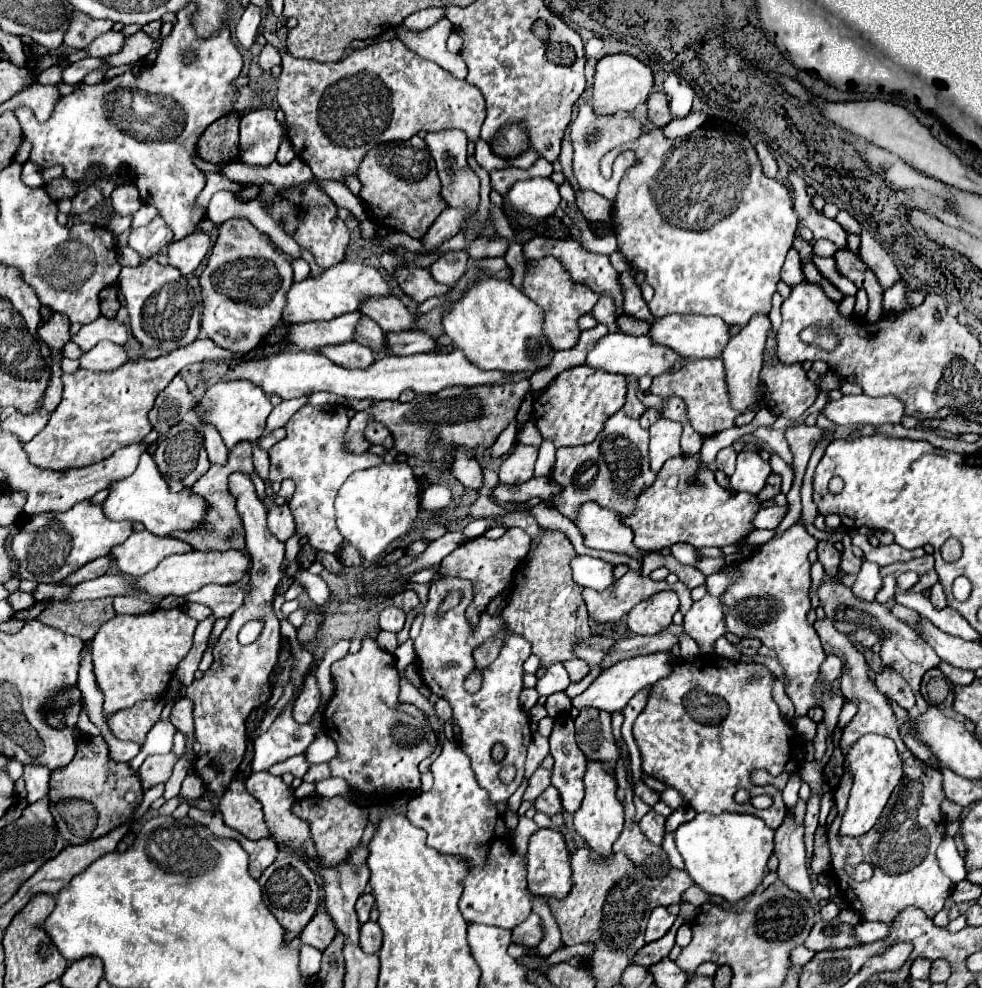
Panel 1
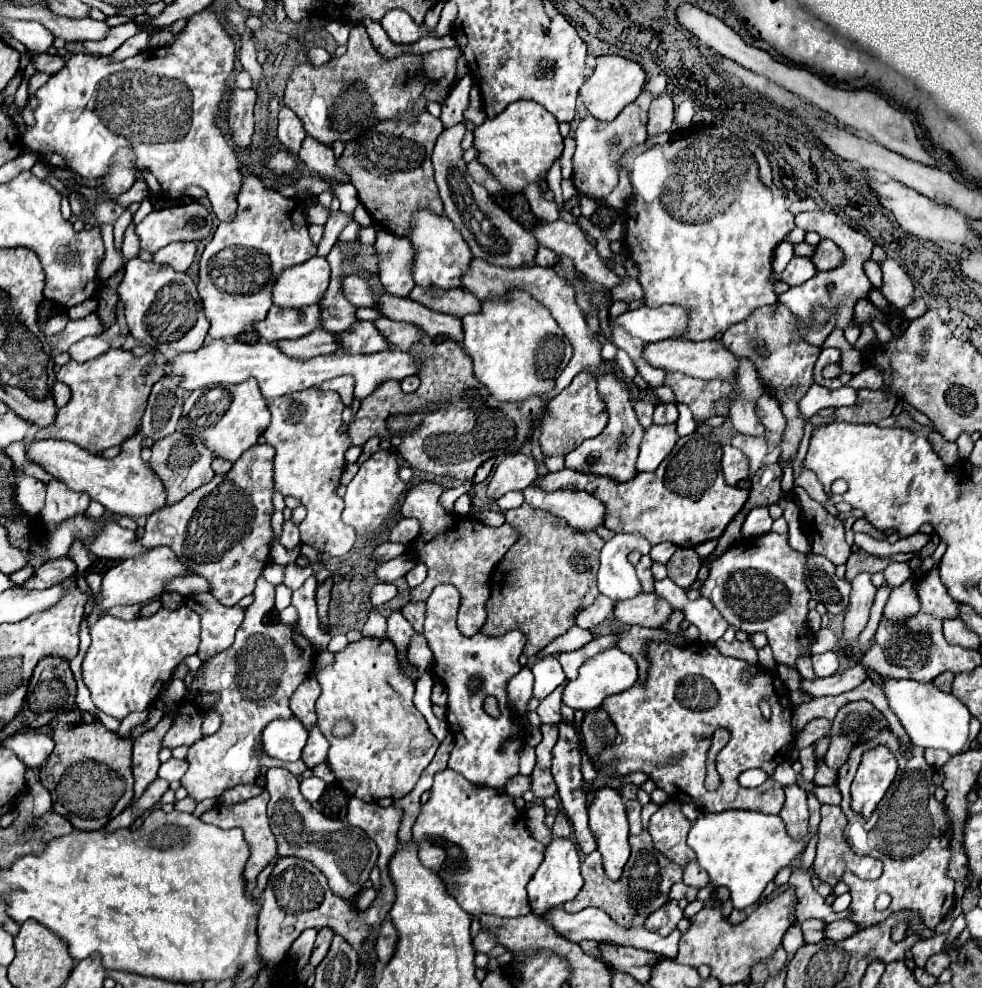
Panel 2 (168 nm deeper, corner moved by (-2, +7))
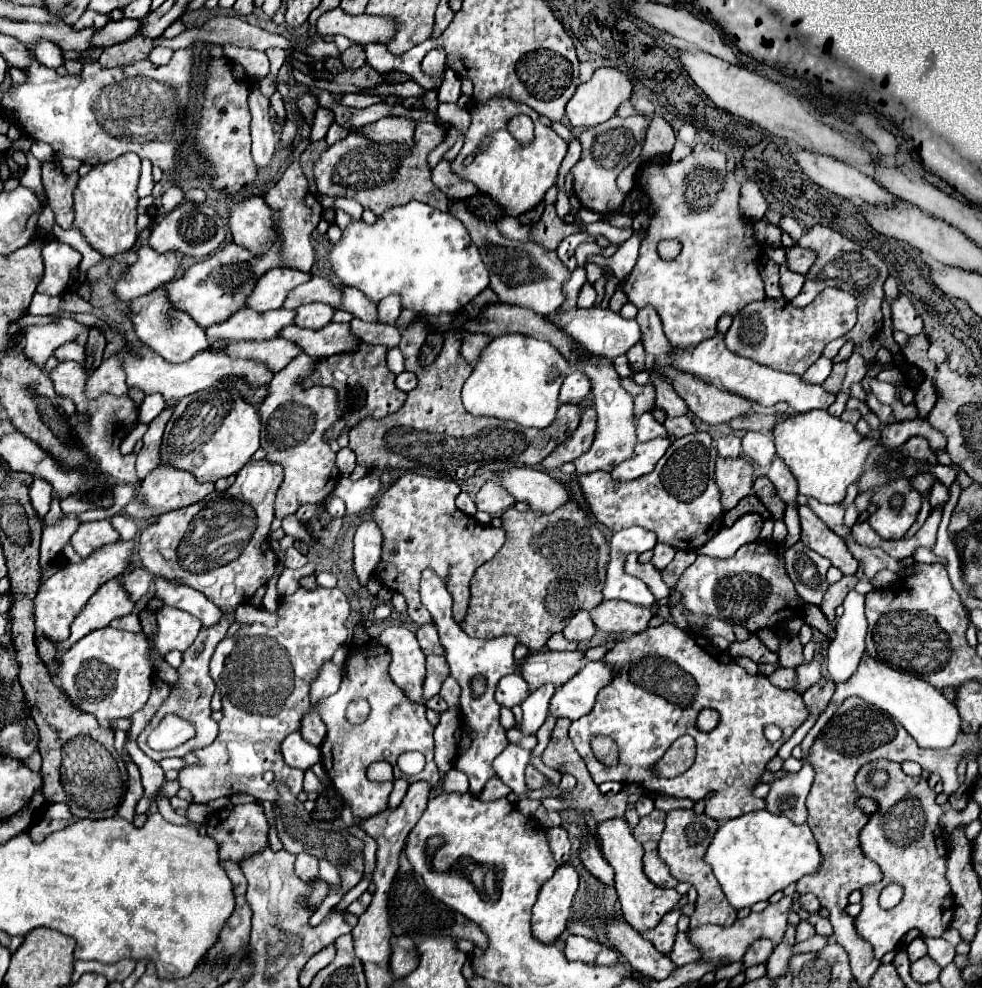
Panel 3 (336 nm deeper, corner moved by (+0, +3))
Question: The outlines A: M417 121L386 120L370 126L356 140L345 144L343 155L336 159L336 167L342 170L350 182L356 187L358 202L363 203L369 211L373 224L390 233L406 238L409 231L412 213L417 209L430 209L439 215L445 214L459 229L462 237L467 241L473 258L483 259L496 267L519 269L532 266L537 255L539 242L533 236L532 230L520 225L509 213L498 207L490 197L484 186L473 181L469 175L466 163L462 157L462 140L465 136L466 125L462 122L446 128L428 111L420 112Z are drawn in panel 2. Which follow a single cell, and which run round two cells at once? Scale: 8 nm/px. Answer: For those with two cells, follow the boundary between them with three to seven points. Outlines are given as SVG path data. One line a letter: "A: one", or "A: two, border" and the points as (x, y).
A: two, border (446, 128), (436, 138), (431, 153), (433, 179), (444, 213)

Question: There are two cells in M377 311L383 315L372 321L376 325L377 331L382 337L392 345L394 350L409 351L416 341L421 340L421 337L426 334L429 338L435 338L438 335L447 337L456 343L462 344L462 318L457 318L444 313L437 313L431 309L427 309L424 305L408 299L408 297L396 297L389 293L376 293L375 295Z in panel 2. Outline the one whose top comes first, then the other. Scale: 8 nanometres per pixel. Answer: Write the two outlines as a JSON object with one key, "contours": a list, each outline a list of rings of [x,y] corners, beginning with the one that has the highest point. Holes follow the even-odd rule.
{"contours":[[[[376,293],[377,311],[392,321],[410,323],[424,331],[429,338],[438,335],[462,344],[462,318],[427,309],[424,305],[389,293]]],[[[379,317],[372,322],[394,350],[409,351],[412,345],[424,336],[424,331],[421,328],[410,323],[392,321],[386,317]]]]}

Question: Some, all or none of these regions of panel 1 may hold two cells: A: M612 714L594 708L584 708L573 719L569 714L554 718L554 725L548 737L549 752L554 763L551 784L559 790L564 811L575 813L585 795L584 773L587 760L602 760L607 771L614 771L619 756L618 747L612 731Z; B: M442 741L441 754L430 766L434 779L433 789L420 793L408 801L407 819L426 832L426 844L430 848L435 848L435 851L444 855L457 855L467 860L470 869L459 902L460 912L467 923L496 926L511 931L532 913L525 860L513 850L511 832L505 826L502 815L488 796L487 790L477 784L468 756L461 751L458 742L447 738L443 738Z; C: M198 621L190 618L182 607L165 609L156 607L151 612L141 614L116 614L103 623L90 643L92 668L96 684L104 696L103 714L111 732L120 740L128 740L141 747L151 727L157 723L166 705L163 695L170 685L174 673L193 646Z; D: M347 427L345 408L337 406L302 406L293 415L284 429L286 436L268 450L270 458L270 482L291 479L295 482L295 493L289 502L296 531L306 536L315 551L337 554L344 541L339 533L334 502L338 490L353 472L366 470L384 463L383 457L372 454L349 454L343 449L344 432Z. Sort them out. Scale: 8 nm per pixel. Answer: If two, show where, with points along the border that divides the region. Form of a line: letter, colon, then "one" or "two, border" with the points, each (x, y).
A: two, border (574, 719), (576, 743), (578, 748), (588, 758)
B: one
C: two, border (162, 696), (154, 695), (141, 699), (128, 707), (112, 711), (106, 717)
D: one

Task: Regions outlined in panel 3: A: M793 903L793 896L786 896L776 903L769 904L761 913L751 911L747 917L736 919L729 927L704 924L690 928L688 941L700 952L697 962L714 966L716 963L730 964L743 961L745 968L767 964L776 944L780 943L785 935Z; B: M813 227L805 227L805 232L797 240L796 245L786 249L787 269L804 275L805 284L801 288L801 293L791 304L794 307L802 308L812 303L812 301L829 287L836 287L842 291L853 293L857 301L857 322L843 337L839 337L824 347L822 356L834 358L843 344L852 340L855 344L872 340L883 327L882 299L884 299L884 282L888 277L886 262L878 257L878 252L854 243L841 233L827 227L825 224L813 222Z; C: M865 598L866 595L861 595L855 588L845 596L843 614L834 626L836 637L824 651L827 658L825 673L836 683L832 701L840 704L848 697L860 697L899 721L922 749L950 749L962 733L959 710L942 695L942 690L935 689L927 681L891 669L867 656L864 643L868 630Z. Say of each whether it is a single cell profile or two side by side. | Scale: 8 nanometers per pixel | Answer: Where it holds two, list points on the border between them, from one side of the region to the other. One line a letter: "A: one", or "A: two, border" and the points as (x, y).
A: two, border (775, 944), (766, 938), (758, 939), (744, 954), (743, 960)
B: two, border (796, 245), (811, 248), (815, 252), (816, 259), (805, 275)
C: two, border (865, 654), (861, 657), (854, 673), (847, 680), (836, 684)

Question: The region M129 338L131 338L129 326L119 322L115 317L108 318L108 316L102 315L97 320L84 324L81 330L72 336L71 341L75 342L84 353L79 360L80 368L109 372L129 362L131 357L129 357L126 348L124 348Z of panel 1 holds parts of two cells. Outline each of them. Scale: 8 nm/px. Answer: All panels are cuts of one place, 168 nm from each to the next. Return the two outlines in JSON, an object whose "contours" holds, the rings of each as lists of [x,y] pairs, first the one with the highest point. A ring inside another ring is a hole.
{"contours":[[[[99,316],[97,320],[84,324],[81,330],[72,336],[71,341],[75,342],[83,353],[91,350],[96,344],[102,341],[109,341],[115,344],[126,345],[131,338],[130,327],[119,322],[117,318]]],[[[102,341],[82,354],[79,365],[80,368],[91,371],[109,372],[124,366],[130,358],[124,345]]]]}

